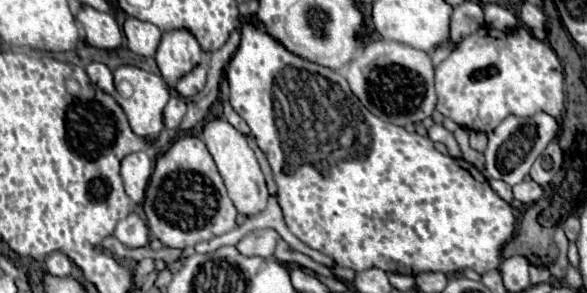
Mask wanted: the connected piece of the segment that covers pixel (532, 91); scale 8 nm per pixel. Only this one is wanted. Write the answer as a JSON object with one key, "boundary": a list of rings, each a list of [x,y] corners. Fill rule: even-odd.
{"boundary":[[[482,27],[470,37],[466,37],[448,59],[444,59],[436,67],[436,109],[456,121],[460,127],[468,127],[472,131],[486,131],[486,125],[494,129],[508,115],[516,117],[532,117],[536,113],[548,113],[552,117],[560,117],[564,111],[564,67],[554,53],[554,49],[536,39],[528,29],[516,27],[512,31],[498,31],[492,27]]]}

